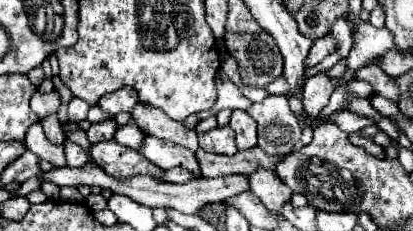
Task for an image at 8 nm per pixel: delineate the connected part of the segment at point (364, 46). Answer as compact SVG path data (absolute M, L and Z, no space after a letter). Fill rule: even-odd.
M359 16L351 20L353 24L353 48L345 58L347 70L339 78L333 78L333 88L339 88L343 82L351 82L363 66L373 62L373 58L381 58L389 50L397 50L393 42L393 34L385 28L375 28L371 22L363 22Z

